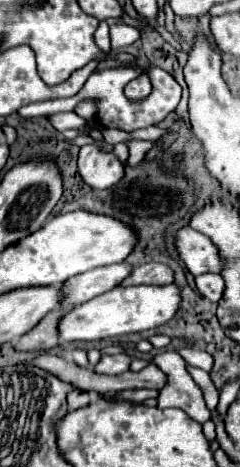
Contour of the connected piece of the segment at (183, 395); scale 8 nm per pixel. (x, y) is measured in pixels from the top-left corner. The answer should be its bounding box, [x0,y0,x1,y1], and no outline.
[151,351,211,423]

